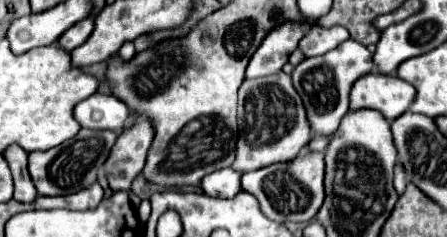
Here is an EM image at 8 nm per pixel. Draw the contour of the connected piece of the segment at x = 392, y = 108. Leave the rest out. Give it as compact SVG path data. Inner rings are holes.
M370 73L354 83L350 93L350 111L376 109L386 117L388 123L392 123L396 117L408 111L414 97L414 87L400 77Z

